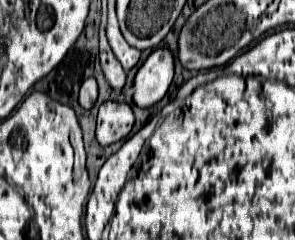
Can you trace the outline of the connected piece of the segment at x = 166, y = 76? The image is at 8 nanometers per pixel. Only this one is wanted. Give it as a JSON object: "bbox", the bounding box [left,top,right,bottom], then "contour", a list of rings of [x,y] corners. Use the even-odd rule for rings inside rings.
{"bbox":[134,49,174,109],"contour":[[[154,49],[140,65],[134,77],[134,105],[148,109],[156,105],[168,91],[174,77],[174,57],[168,49]]]}

